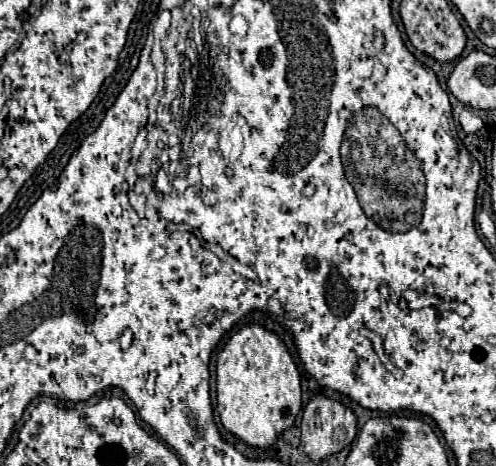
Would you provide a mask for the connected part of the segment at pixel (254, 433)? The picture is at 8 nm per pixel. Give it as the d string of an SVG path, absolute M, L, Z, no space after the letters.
M259 324L243 326L217 360L217 412L221 424L247 446L267 450L289 430L301 410L301 378L281 338Z

